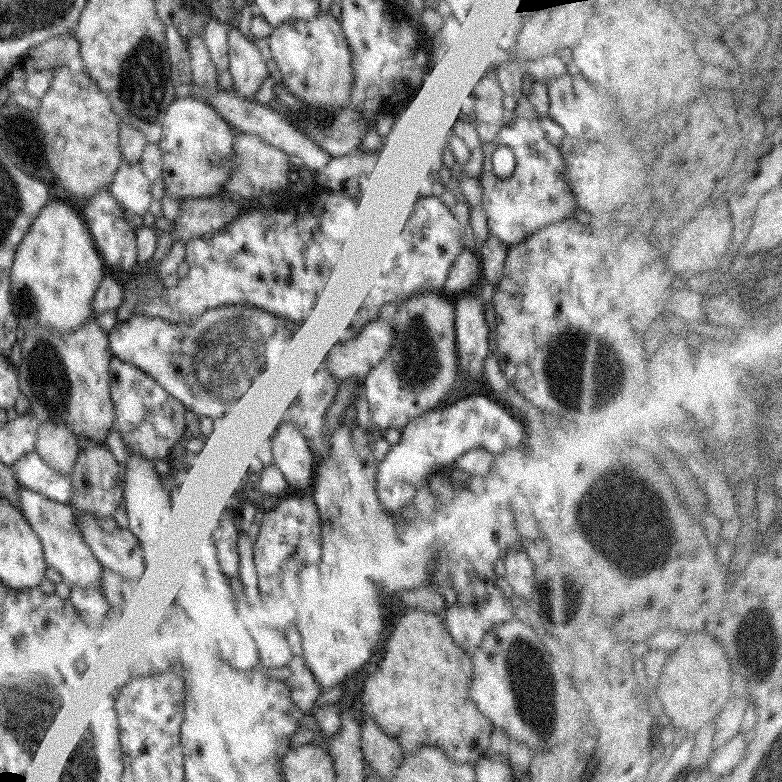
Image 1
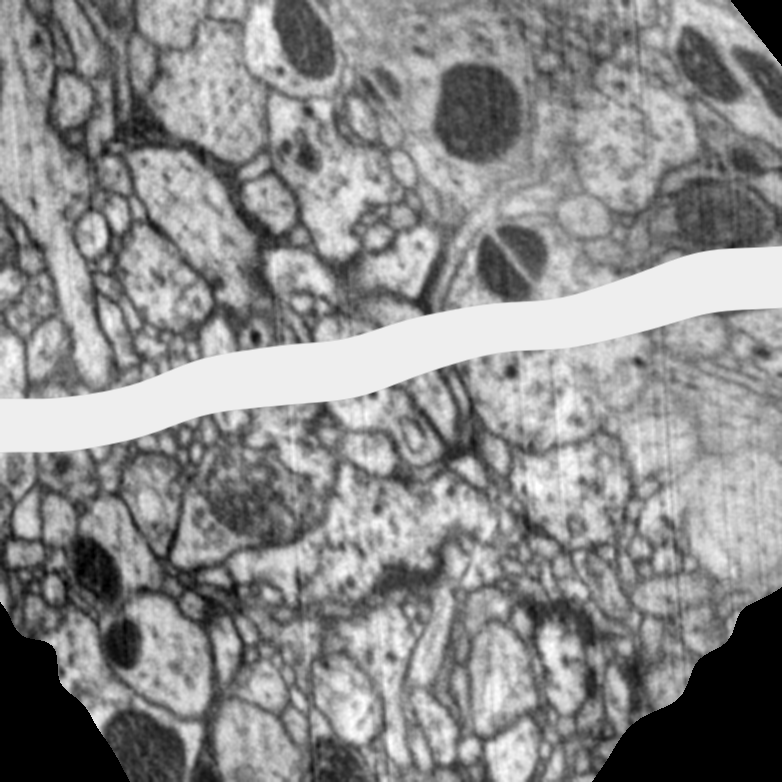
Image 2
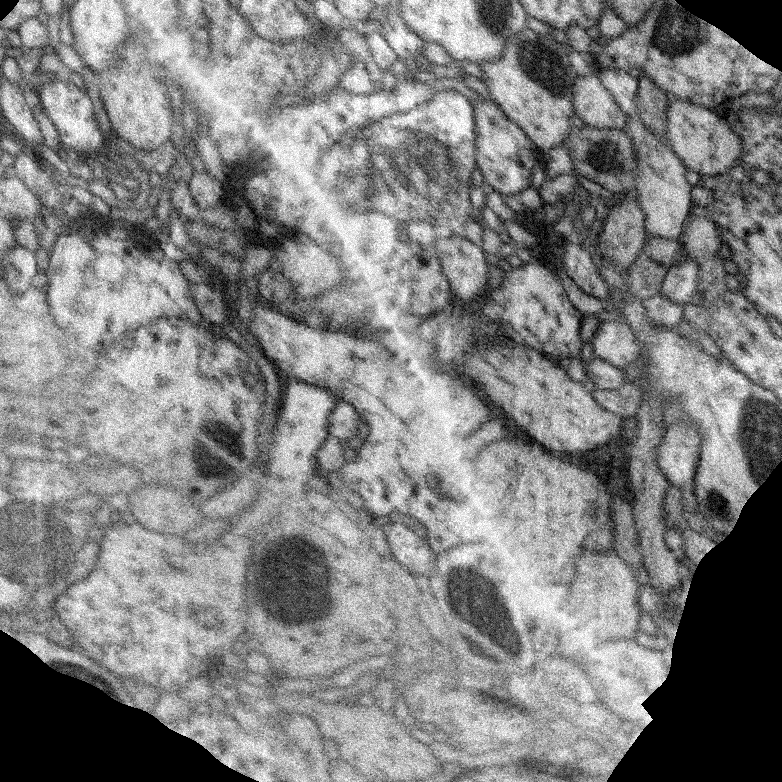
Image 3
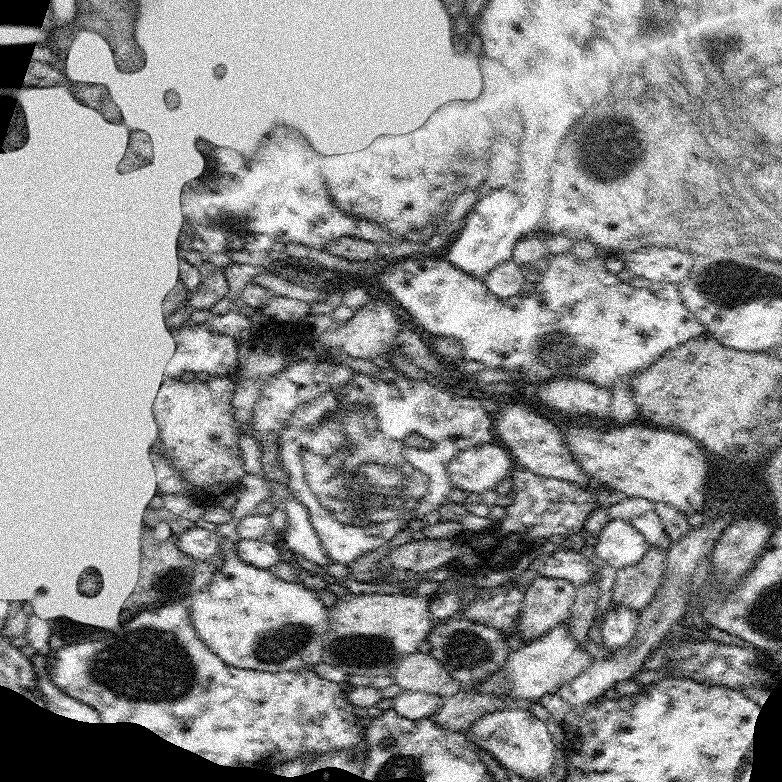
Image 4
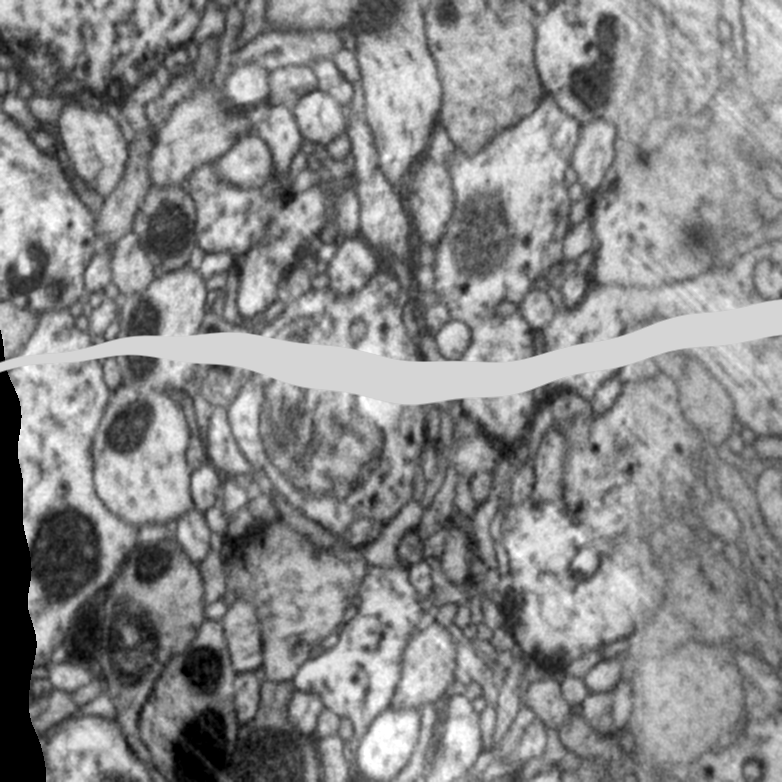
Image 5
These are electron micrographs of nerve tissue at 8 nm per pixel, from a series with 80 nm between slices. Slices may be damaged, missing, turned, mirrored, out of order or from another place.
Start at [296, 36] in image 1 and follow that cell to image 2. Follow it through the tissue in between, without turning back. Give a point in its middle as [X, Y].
[501, 687]

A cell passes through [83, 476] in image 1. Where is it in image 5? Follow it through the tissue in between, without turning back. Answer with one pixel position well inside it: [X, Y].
[164, 226]

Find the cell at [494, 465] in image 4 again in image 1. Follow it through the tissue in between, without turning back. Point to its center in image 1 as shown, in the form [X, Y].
[289, 452]

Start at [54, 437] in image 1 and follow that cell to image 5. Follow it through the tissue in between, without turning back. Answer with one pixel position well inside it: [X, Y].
[130, 270]

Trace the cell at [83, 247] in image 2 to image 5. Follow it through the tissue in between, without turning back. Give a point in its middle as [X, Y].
[319, 117]

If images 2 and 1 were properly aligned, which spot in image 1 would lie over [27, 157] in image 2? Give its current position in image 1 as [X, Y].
[232, 753]

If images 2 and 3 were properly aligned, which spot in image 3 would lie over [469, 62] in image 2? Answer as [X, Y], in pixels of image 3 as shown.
[312, 626]

